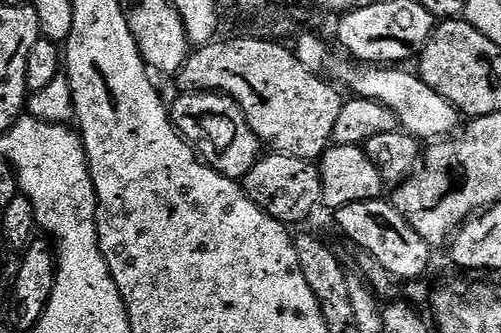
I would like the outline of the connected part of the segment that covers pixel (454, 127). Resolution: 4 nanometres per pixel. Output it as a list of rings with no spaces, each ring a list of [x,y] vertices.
[[[350,60],[347,61],[336,63],[334,75],[352,90],[351,93],[354,96],[377,100],[393,109],[400,121],[400,126],[408,134],[425,141],[433,141],[450,136],[460,130],[460,112],[456,111],[455,107],[445,101],[431,86],[425,85],[414,72],[403,71],[401,69],[404,68],[401,67],[360,65]]]

